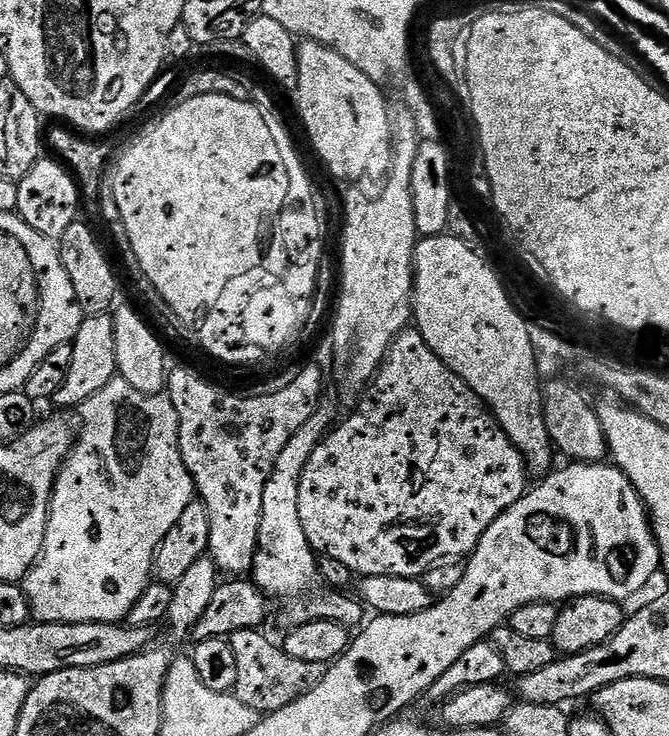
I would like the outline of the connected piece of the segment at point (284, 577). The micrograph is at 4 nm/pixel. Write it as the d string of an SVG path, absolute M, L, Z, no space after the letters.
M328 402L321 403L314 418L310 418L310 422L306 422L306 426L302 426L302 430L298 430L298 434L294 434L290 442L286 442L282 454L278 454L278 462L274 462L270 478L266 478L266 490L262 490L262 526L250 579L265 596L273 601L280 600L289 625L305 624L311 620L329 620L352 630L365 623L366 609L359 599L351 600L350 597L343 596L343 591L333 590L322 581L318 553L306 538L306 530L302 530L302 517L298 515L298 485L302 482L302 470L306 470L310 454L318 450L333 427L337 419L335 416L336 412Z

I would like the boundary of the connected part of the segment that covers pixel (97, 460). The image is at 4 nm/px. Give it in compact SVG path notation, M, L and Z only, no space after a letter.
M114 379L98 394L94 394L85 404L80 405L78 415L84 425L79 425L76 443L72 451L64 460L60 473L56 476L56 485L52 491L52 501L48 511L48 525L46 526L46 542L40 551L40 559L36 565L24 575L22 587L31 615L42 624L119 624L127 621L130 610L148 585L153 583L154 573L152 563L160 545L162 533L168 529L169 524L178 522L178 517L184 513L186 506L190 506L197 495L192 476L182 462L182 454L178 446L178 410L174 410L174 402L166 394L151 396L142 394L130 386L130 382Z

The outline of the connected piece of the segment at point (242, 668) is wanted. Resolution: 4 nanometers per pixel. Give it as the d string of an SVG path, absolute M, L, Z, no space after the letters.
M251 628L238 630L230 638L234 650L235 663L238 665L238 680L234 695L242 706L250 706L258 714L267 714L282 710L282 706L290 706L298 698L302 698L328 673L329 665L322 662L302 662L298 658L290 658L279 643L264 637L263 631Z

